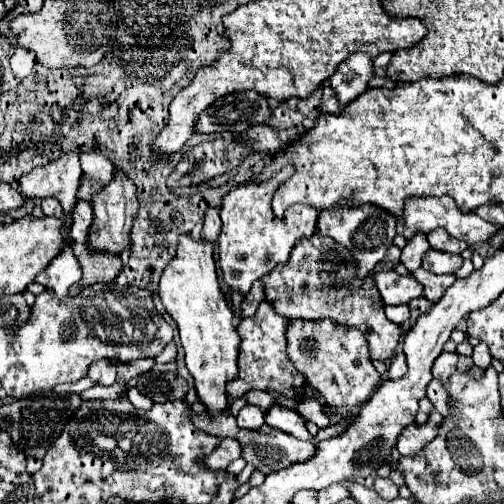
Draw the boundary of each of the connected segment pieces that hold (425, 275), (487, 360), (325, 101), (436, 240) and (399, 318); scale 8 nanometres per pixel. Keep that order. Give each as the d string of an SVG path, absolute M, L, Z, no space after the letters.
M417 269L413 275L425 287L423 297L427 297L433 303L439 301L439 297L443 297L443 293L447 291L447 287L451 287L451 283L455 283L455 275L453 273L437 275L437 273L431 273L431 271L425 271L425 269Z
M483 341L473 347L473 363L477 367L483 367L483 369L487 369L491 365L491 355L489 355L489 349Z
M323 87L323 97L321 97L321 111L323 113L341 113L341 105L339 105L339 101L335 99L335 93L331 93L331 87Z
M435 229L435 231L427 233L427 241L431 243L433 249L445 251L445 253L461 253L467 247L467 243L451 237L445 229Z
M387 305L387 307L385 307L385 313L387 313L387 317L389 317L391 321L395 321L397 325L403 325L405 321L409 321L409 315L411 315L409 305Z

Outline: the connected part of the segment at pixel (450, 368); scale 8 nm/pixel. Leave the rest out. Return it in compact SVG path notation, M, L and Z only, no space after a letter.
M443 351L439 357L437 357L437 361L435 361L435 365L433 365L433 377L435 379L449 379L455 371L457 371L457 361L459 361L459 355L457 353L447 353L447 351Z

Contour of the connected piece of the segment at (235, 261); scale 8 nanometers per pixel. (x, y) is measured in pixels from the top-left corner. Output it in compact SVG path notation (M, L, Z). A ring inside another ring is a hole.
M293 165L283 167L275 177L267 181L247 181L237 185L223 197L221 205L221 235L219 235L219 265L223 271L223 279L231 289L239 289L247 293L253 281L271 273L275 265L285 263L293 245L301 237L309 237L317 231L317 215L315 207L309 205L291 205L283 217L277 217L271 209L271 197L277 187L295 173Z

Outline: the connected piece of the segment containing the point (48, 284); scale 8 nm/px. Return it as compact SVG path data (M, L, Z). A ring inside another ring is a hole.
M65 243L61 253L47 265L39 277L35 277L37 283L41 283L45 289L55 291L57 297L67 297L69 287L75 285L81 277L81 265L77 257L73 255L71 243Z

